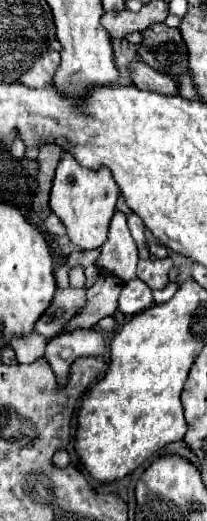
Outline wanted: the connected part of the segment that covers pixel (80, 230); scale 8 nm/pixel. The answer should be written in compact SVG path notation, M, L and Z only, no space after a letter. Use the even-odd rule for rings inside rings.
M64 154L54 176L54 186L50 192L50 210L62 220L66 226L66 234L72 244L80 246L82 250L100 248L108 238L108 224L112 214L116 212L118 188L106 168L100 172L92 172L76 164L70 154Z

